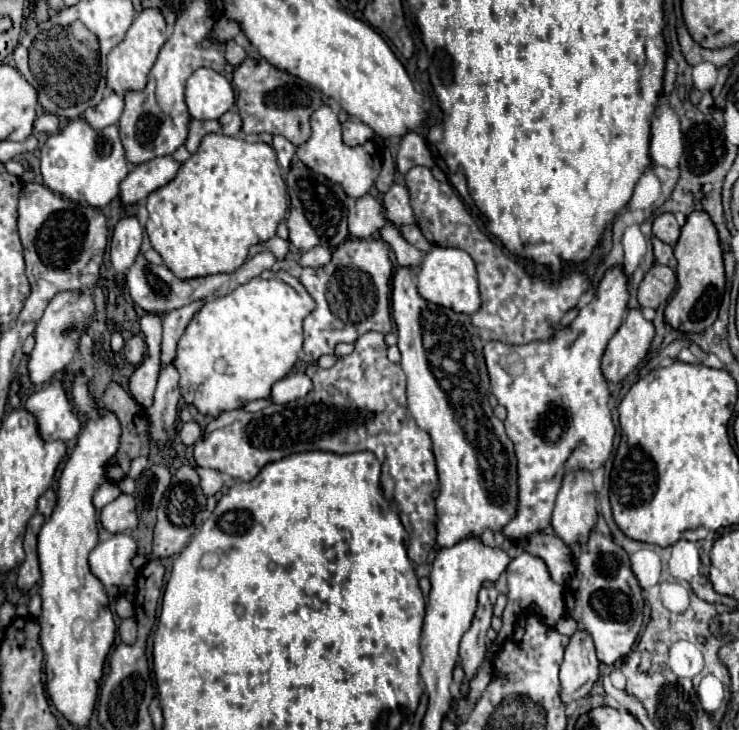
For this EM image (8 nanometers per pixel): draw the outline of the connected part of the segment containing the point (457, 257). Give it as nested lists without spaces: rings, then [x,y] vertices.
[[[434,246],[422,262],[422,270],[418,274],[418,292],[424,300],[428,300],[432,304],[452,308],[454,312],[474,314],[480,308],[478,278],[476,278],[474,260],[460,248]]]

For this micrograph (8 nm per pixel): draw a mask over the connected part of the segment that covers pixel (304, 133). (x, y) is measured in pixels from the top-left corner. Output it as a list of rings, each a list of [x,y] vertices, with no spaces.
[[[246,58],[234,70],[234,88],[244,134],[280,134],[294,146],[302,146],[310,138],[310,116],[322,106],[320,92],[310,84],[276,70],[262,58]]]

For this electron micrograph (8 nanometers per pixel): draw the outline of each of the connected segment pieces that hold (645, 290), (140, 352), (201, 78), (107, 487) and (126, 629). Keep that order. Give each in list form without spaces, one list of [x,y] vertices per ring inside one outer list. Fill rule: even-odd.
[[[654,264],[638,288],[638,302],[642,308],[658,308],[676,288],[676,274],[672,268]]]
[[[132,336],[126,344],[124,344],[124,358],[128,364],[138,366],[142,362],[146,354],[146,342],[140,336]]]
[[[198,68],[186,82],[186,106],[192,120],[220,118],[234,106],[234,90],[222,74]]]
[[[110,480],[104,482],[102,486],[100,486],[100,490],[96,492],[96,496],[94,496],[94,506],[96,506],[96,510],[102,510],[106,504],[110,504],[114,498],[118,498],[118,494],[121,494],[121,490],[116,483],[110,482]]]
[[[134,618],[122,620],[122,624],[118,626],[118,632],[124,644],[132,644],[136,640],[136,620]]]

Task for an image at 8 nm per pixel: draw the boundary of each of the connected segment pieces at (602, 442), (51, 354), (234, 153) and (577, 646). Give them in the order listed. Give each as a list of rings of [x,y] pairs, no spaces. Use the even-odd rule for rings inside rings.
[[[612,268],[600,280],[593,300],[584,309],[579,310],[570,326],[558,330],[554,340],[534,342],[522,348],[510,348],[502,342],[488,342],[484,346],[484,358],[486,358],[491,392],[508,410],[504,426],[506,426],[508,438],[514,442],[514,452],[518,458],[518,510],[516,510],[514,520],[510,520],[502,530],[504,536],[508,536],[510,540],[524,542],[530,534],[538,534],[546,526],[550,526],[554,500],[556,500],[563,479],[559,477],[559,474],[564,464],[566,464],[564,472],[574,472],[574,470],[594,472],[608,460],[608,456],[612,453],[616,429],[610,418],[610,408],[608,408],[610,392],[608,392],[608,384],[600,370],[600,358],[606,350],[610,336],[614,336],[614,332],[622,324],[624,312],[628,310],[626,302],[628,302],[628,278],[624,276],[622,268]]]
[[[60,292],[58,296],[52,298],[52,302],[48,304],[48,308],[44,310],[42,320],[38,322],[36,330],[34,330],[34,338],[36,338],[36,346],[30,352],[30,360],[28,360],[28,376],[30,382],[40,386],[46,384],[48,380],[52,380],[56,374],[64,372],[66,366],[74,360],[76,348],[78,348],[78,338],[80,338],[80,330],[86,330],[86,320],[92,316],[94,312],[94,302],[88,294],[72,294],[72,292]],[[64,328],[72,328],[74,332],[70,332],[68,336],[62,334]]]
[[[206,134],[198,152],[178,170],[176,178],[148,196],[146,232],[154,250],[178,278],[198,278],[220,272],[234,272],[246,262],[248,248],[276,236],[276,226],[285,219],[289,206],[276,152],[264,142],[246,142],[224,134]]]
[[[580,630],[574,632],[560,666],[560,698],[564,704],[572,704],[590,694],[594,682],[598,680],[598,666],[600,662],[596,658],[590,634]]]

